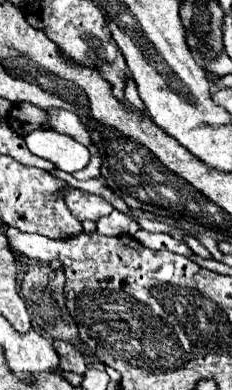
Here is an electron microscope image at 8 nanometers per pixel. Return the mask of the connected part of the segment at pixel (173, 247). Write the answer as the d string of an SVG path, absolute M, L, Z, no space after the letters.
M138 230L134 234L134 238L150 250L168 250L168 252L174 252L174 254L180 254L180 256L186 256L186 258L194 256L194 252L184 242L172 238L170 234L152 234L152 232L146 232L146 230Z

